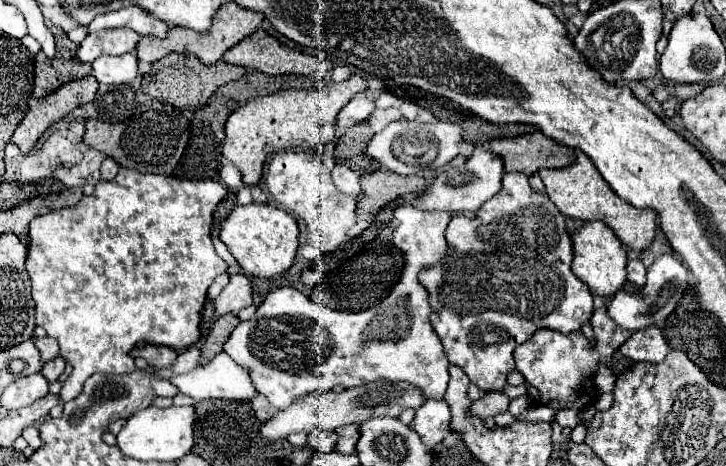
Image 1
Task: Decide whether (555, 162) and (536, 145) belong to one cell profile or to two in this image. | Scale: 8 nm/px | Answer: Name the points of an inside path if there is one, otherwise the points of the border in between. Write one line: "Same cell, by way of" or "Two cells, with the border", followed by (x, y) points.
Same cell, by way of (538, 161)

